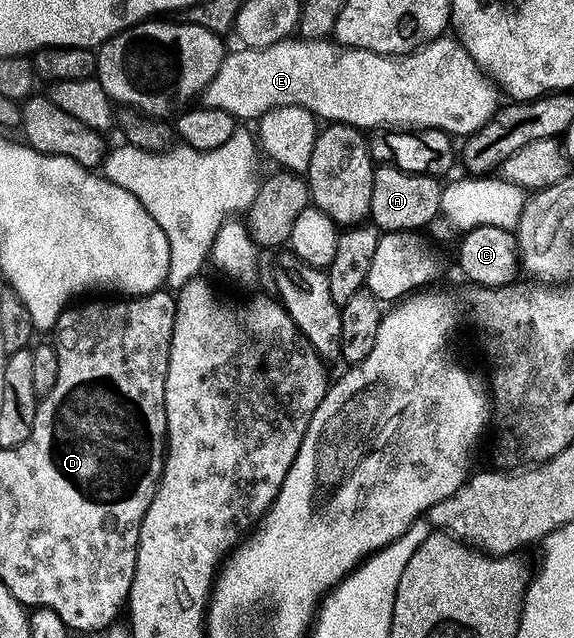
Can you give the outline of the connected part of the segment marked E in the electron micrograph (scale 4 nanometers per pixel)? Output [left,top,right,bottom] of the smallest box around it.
[200,36,500,136]

